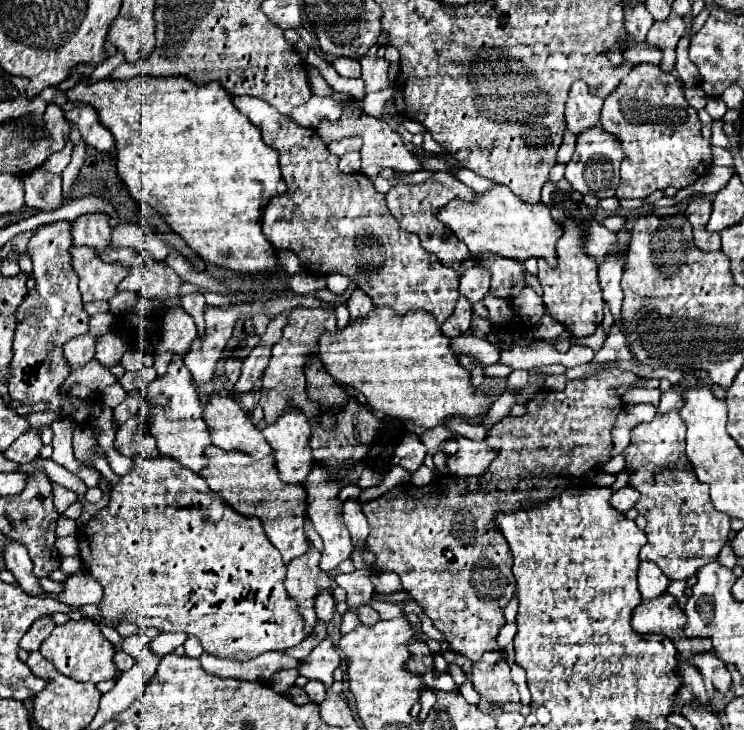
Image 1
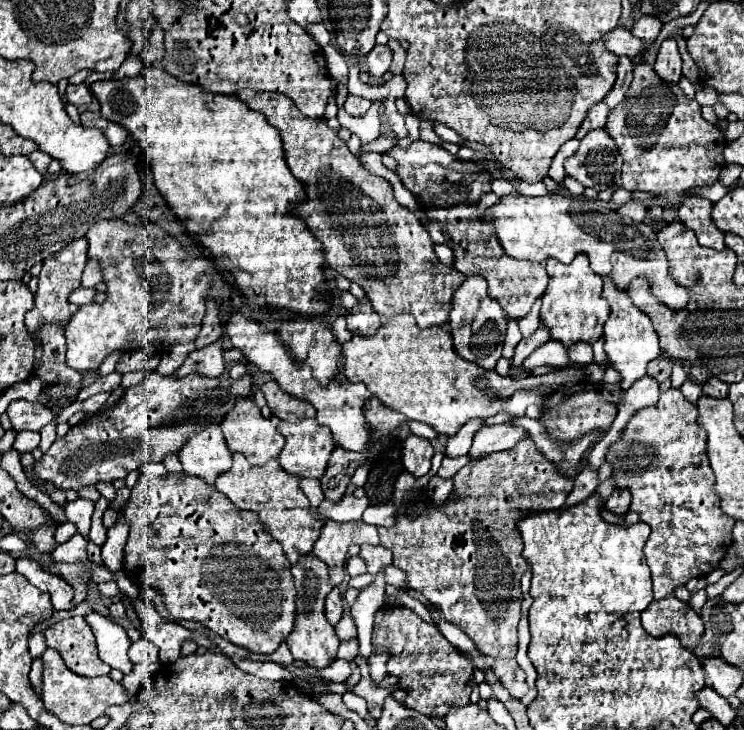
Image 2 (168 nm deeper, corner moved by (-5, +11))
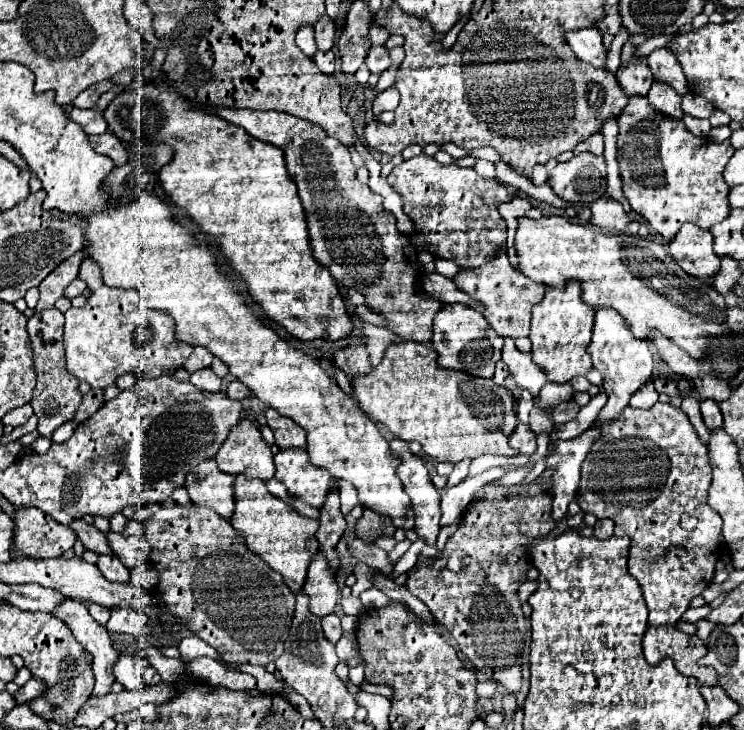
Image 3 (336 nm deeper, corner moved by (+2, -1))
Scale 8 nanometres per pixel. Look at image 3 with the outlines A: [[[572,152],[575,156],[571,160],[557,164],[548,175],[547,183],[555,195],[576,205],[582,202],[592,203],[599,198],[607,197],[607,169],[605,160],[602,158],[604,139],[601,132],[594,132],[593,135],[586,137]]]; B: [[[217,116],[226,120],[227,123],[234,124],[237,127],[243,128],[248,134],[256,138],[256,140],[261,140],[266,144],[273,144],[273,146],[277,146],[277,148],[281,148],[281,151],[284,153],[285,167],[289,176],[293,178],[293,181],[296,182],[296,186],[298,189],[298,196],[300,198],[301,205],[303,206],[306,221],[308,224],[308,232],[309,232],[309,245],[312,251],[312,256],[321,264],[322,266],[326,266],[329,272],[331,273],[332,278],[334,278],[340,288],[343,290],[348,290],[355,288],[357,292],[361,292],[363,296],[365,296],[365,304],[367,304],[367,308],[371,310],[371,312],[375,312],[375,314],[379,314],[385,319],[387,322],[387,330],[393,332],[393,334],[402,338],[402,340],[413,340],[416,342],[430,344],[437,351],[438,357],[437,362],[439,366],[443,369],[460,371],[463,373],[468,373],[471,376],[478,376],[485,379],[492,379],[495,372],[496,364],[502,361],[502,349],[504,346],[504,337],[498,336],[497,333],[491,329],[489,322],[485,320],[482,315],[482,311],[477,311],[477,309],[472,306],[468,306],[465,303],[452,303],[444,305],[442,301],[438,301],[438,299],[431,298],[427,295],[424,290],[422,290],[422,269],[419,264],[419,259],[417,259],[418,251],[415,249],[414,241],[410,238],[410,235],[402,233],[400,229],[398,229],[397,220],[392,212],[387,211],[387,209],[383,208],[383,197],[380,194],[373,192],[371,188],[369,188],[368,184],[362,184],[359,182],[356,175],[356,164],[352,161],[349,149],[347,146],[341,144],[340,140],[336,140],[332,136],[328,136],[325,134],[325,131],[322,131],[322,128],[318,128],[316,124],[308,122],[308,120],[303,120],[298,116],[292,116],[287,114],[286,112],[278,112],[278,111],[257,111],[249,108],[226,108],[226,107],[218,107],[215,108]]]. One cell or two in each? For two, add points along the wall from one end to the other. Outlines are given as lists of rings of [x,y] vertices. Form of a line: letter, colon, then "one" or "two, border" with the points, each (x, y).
A: two, border (575, 155), (580, 151), (586, 150), (594, 155), (601, 156)
B: two, border (443, 304), (433, 317), (430, 343)

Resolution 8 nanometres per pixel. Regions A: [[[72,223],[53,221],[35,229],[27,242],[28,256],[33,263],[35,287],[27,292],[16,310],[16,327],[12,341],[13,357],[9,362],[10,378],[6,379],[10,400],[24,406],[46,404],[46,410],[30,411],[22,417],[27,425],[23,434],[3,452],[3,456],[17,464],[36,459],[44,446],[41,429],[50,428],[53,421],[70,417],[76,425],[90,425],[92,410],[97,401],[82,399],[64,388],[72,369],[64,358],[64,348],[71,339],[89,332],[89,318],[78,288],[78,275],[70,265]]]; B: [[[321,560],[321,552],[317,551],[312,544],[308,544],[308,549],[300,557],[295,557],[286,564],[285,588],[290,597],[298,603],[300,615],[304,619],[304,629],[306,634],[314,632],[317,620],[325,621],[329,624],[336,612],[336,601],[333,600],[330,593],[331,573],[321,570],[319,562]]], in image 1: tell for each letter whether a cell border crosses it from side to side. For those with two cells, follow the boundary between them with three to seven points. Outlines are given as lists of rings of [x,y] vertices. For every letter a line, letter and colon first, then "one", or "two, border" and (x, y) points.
A: one
B: two, border (329, 590), (321, 590), (314, 597), (313, 610), (318, 619)

